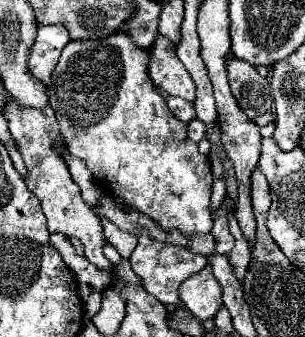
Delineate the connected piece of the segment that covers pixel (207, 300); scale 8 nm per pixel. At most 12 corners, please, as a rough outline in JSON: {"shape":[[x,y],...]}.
{"shape":[[209,265],[183,281],[179,299],[199,321],[223,307]]}

